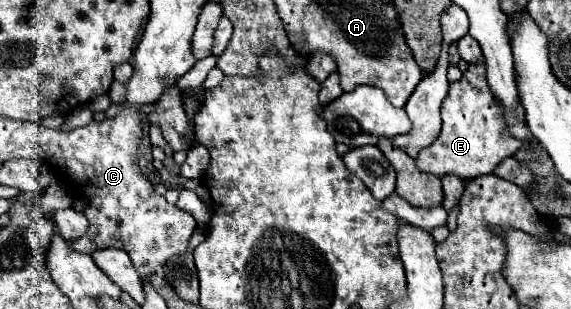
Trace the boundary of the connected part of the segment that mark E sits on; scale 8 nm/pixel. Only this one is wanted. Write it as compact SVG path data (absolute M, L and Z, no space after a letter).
M479 58L477 62L471 62L461 80L451 82L449 86L449 92L441 104L441 134L431 146L419 152L415 160L419 170L435 174L439 178L445 174L457 174L465 180L491 174L501 160L513 156L525 144L509 132L503 114L503 106L497 102L487 84L485 60Z

